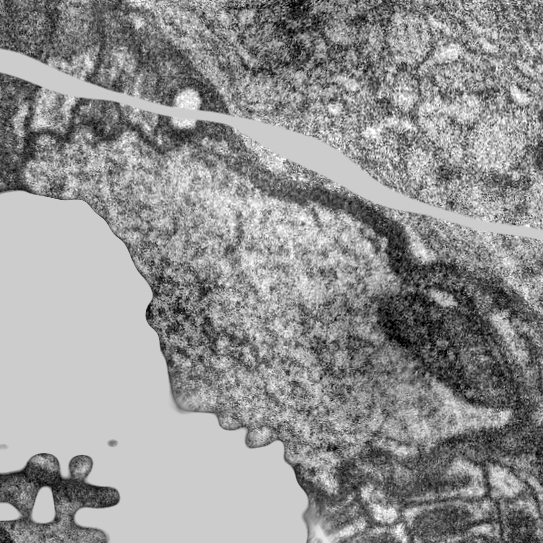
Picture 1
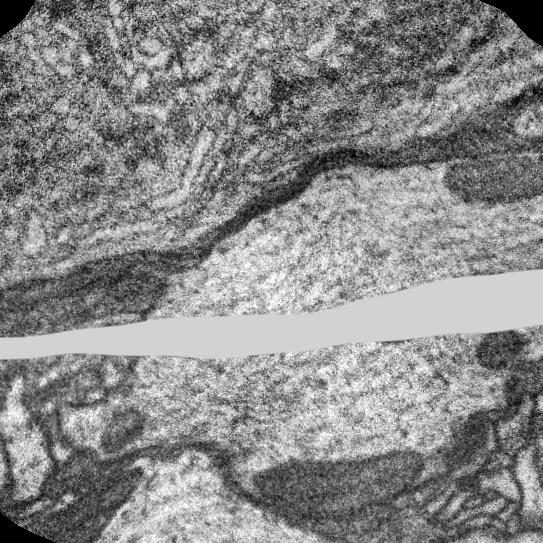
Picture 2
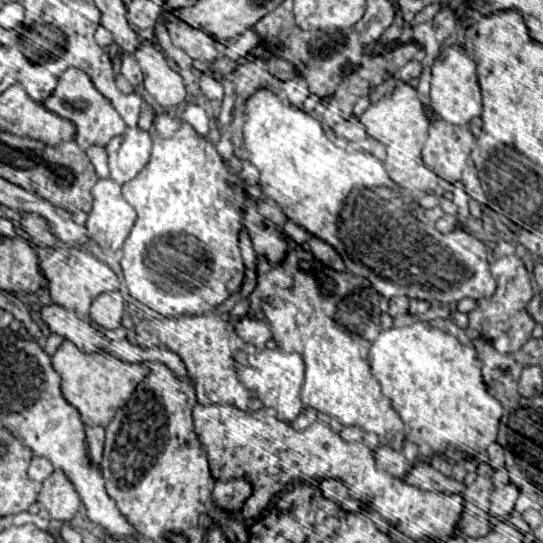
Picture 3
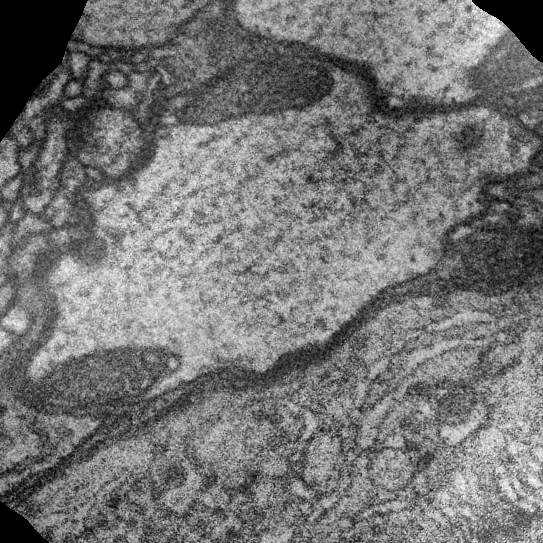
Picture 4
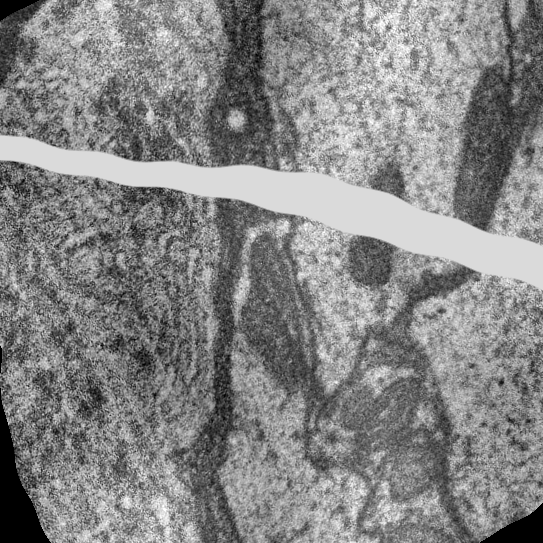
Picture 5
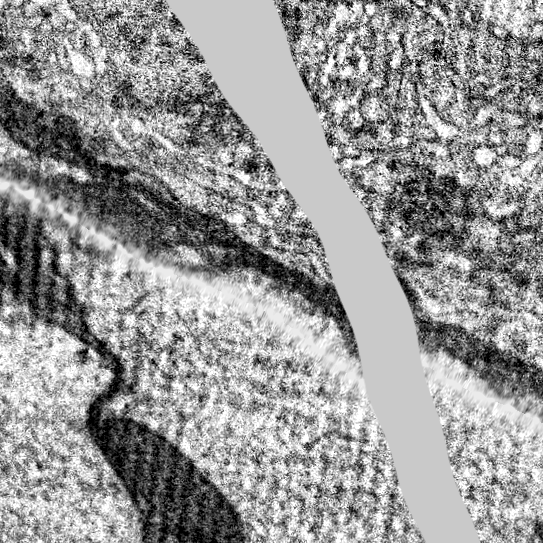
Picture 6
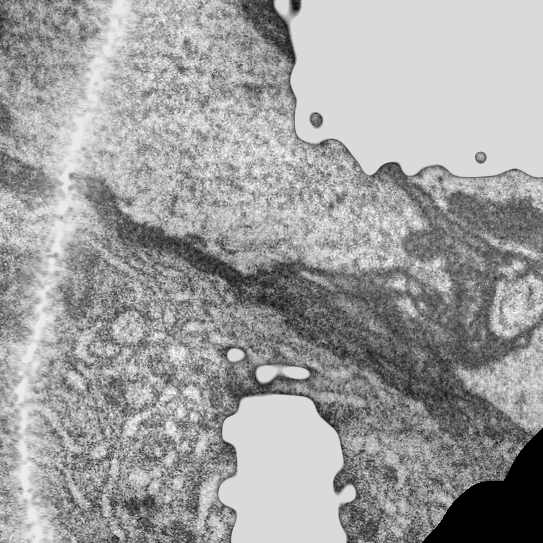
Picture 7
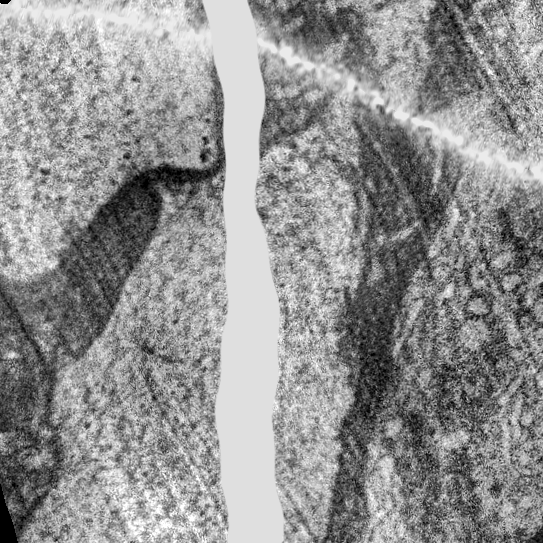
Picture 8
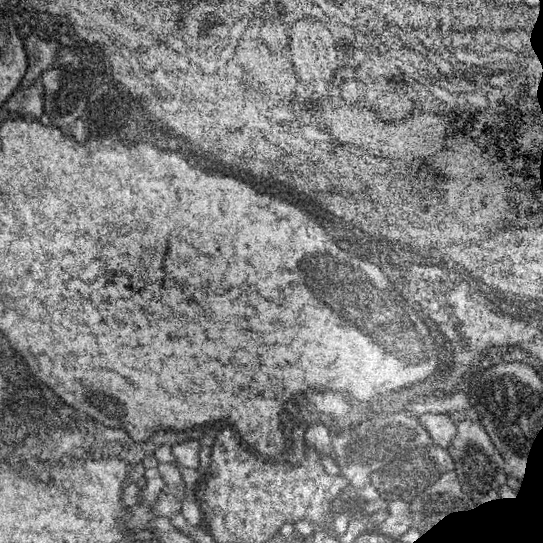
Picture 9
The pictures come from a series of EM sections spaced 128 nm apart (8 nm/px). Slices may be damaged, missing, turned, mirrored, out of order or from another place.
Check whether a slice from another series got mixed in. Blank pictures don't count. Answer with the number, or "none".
3

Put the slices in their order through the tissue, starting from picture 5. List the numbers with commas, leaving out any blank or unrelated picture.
5, 8, 6, 7, 2, 4, 1, 9

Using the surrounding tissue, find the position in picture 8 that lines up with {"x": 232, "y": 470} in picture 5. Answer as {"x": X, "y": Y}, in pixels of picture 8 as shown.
{"x": 432, "y": 73}

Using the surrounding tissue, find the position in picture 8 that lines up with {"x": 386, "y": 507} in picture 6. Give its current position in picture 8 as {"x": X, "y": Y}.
{"x": 158, "y": 466}

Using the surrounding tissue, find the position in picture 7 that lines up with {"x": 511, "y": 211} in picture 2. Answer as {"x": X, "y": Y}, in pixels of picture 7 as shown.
{"x": 32, "y": 100}

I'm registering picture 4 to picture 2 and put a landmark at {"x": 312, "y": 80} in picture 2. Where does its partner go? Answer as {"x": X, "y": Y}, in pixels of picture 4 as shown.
{"x": 274, "y": 461}

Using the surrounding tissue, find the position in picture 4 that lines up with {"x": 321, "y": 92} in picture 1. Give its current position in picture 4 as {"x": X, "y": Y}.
{"x": 405, "y": 373}

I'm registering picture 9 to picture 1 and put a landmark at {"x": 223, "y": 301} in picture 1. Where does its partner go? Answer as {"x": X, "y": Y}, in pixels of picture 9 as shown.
{"x": 166, "y": 275}

